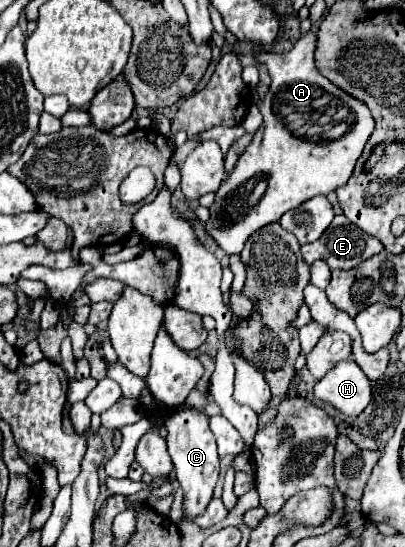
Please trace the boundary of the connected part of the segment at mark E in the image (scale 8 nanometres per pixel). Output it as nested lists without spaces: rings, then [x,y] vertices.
[[[337,215],[317,241],[301,247],[301,255],[309,265],[321,259],[331,271],[335,271],[353,269],[381,249],[383,245],[379,239],[363,233],[345,215]]]

